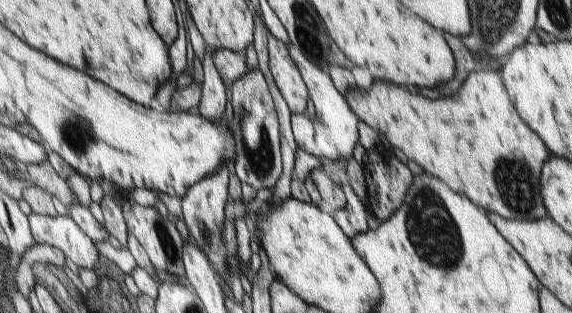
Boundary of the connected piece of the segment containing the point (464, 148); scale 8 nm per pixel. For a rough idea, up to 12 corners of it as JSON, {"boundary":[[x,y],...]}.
{"boundary":[[493,69],[429,101],[347,103],[431,175],[511,221],[548,216],[549,157]]}

